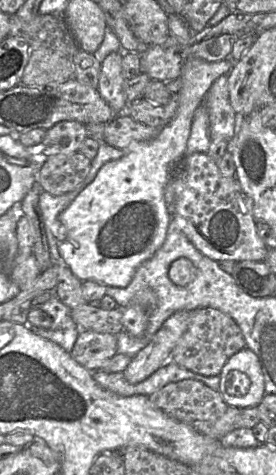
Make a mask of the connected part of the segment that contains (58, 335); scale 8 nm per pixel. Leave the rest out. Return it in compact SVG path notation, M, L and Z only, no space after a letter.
M55 294L47 302L32 307L37 307L49 314L53 319L52 327L44 329L36 327L28 321L23 325L28 327L34 334L57 343L70 353L80 331L71 316L71 309L63 304Z

